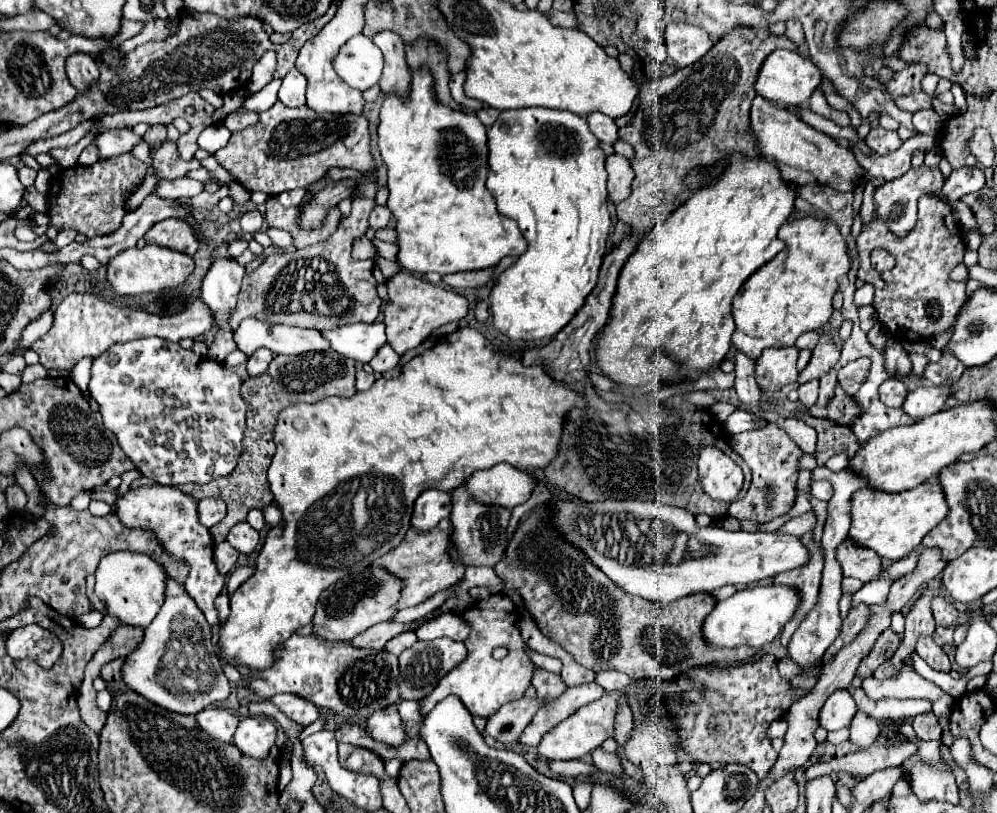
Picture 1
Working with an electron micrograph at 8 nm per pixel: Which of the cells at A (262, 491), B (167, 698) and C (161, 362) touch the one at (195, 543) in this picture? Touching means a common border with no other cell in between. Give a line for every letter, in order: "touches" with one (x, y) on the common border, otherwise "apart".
A: touches (187, 493)
B: touches (196, 606)
C: touches (166, 485)

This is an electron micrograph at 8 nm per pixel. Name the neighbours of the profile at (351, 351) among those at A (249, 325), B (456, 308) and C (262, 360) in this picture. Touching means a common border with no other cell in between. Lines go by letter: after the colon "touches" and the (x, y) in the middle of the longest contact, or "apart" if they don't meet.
A: touches (326, 339)
B: touches (385, 332)
C: apart

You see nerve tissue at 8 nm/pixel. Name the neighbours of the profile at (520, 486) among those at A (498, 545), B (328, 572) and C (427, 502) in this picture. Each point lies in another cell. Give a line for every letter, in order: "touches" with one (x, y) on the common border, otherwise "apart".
A: touches (484, 502)
B: touches (497, 464)
C: apart

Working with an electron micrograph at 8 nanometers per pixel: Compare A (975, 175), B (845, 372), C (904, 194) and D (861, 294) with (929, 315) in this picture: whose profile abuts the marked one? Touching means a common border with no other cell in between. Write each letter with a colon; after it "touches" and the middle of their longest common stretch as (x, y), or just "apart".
A: touches (942, 201)
B: apart
C: touches (915, 222)
D: touches (874, 290)

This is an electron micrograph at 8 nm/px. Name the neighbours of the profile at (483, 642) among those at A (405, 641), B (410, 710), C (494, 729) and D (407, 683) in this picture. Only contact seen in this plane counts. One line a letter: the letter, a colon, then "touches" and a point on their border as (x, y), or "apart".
A: apart
B: touches (420, 708)
C: touches (503, 704)
D: touches (447, 672)

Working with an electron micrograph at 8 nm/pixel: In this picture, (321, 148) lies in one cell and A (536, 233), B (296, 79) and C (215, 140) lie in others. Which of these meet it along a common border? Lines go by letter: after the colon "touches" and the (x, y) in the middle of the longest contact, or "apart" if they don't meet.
A: apart
B: touches (289, 106)
C: touches (224, 145)

